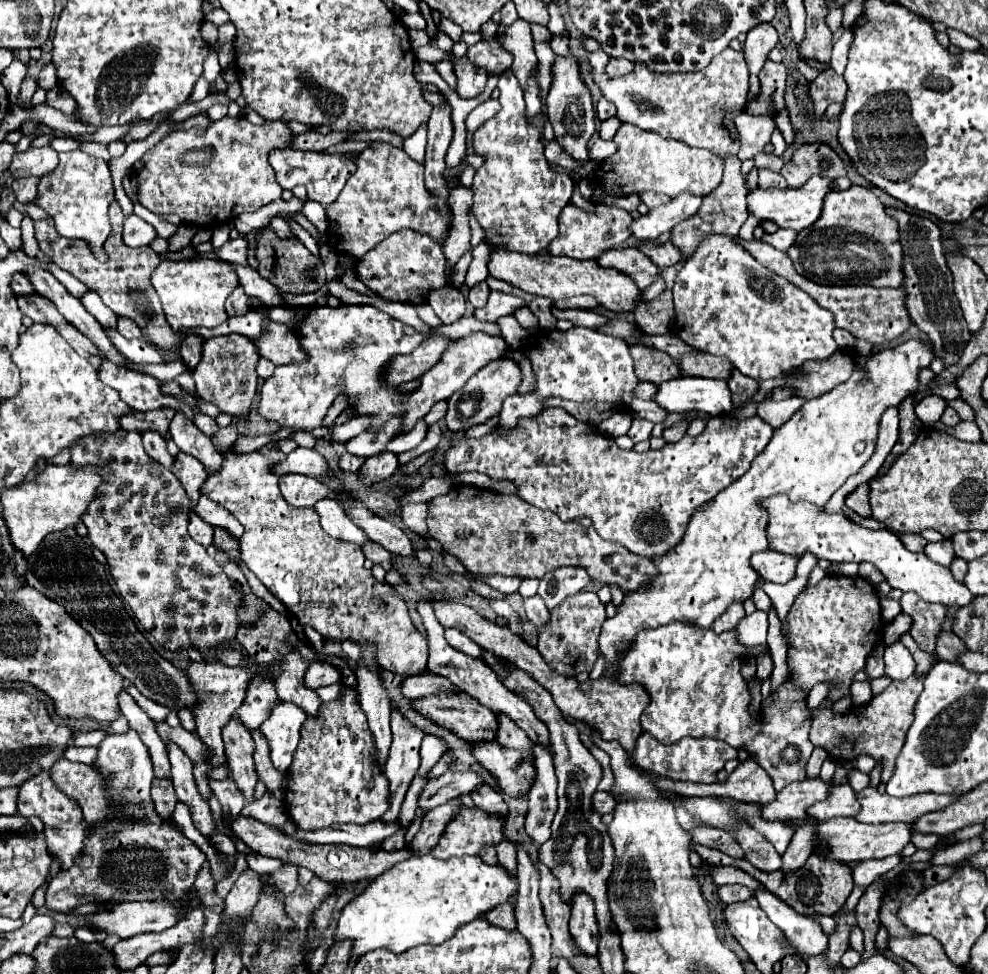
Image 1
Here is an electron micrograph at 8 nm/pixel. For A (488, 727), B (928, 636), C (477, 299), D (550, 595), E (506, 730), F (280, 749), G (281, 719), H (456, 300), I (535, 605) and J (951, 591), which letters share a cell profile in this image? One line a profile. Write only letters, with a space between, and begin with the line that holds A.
A
B
C
D
E
F G
H
I
J

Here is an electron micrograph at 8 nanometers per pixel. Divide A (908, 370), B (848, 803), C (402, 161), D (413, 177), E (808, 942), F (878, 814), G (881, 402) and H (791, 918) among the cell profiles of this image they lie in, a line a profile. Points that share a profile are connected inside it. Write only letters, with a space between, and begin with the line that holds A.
A G
B
C D
E H
F

